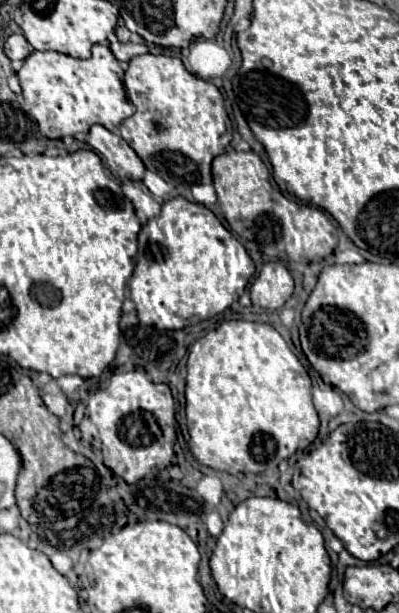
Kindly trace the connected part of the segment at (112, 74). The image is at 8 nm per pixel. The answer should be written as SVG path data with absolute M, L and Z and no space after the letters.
M93 45L91 59L73 59L69 55L55 53L55 51L33 51L23 61L23 67L17 71L17 77L21 83L23 109L29 115L33 115L41 133L47 139L61 139L65 135L89 133L91 125L95 125L95 123L117 133L121 121L125 121L127 117L133 115L133 103L127 99L125 85L123 85L123 67L115 59L111 49L105 45Z

